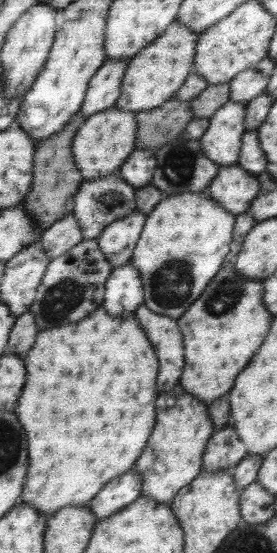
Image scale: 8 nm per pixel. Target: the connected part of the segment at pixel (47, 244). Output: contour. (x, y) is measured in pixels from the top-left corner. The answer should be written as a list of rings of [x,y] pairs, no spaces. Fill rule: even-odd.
[[[73,214],[53,222],[40,237],[39,244],[49,258],[57,258],[81,242],[83,234]]]

